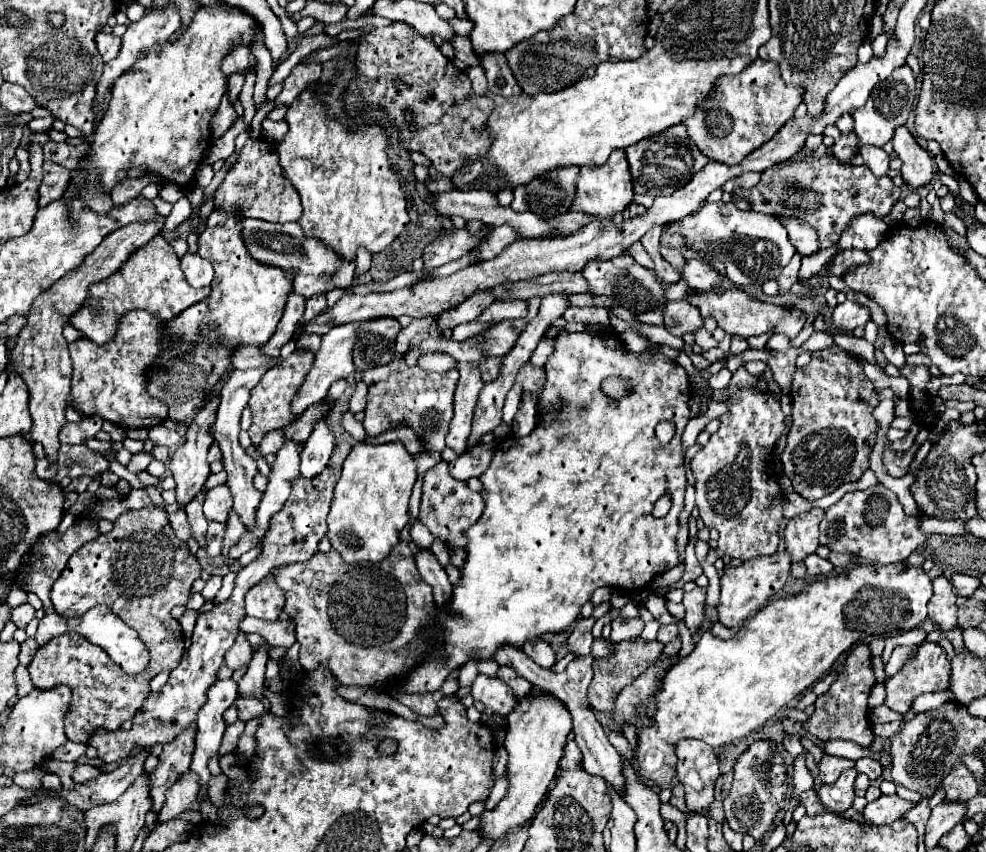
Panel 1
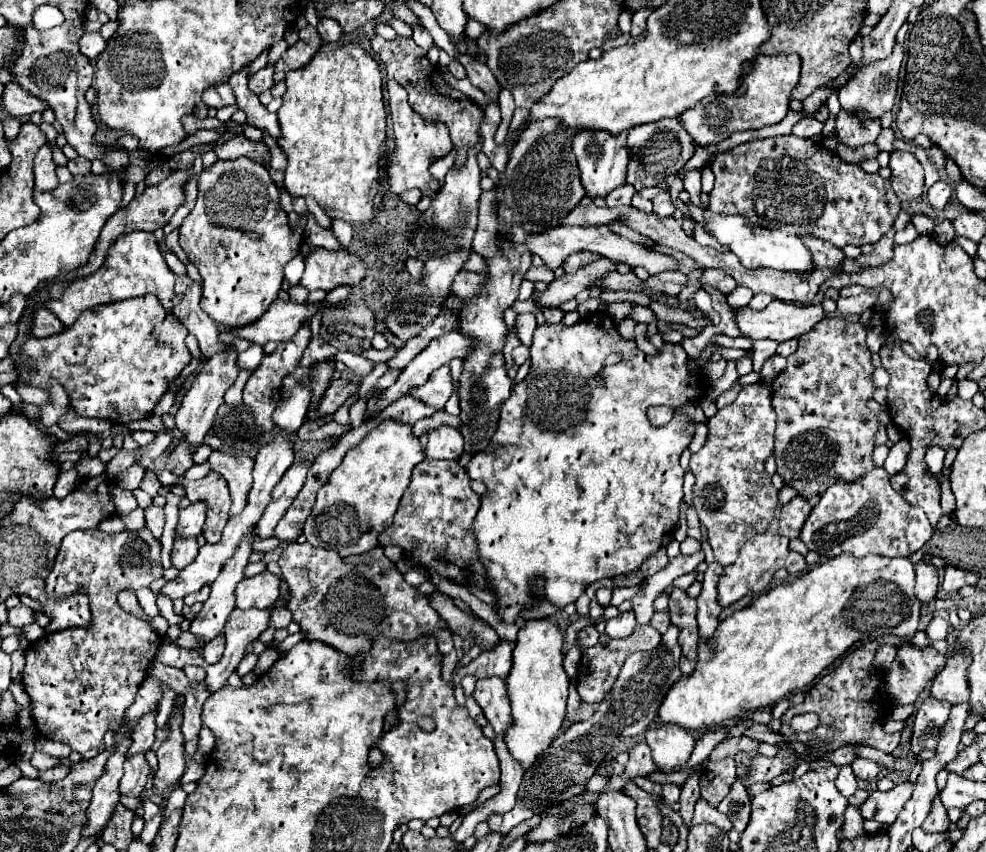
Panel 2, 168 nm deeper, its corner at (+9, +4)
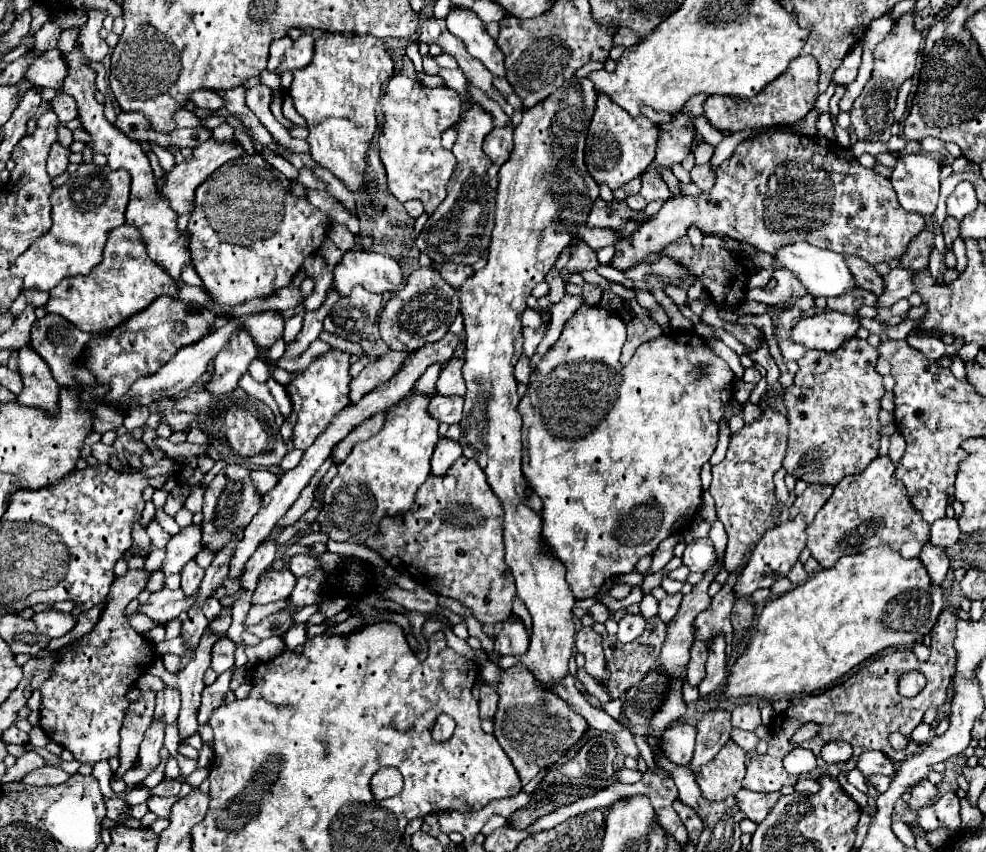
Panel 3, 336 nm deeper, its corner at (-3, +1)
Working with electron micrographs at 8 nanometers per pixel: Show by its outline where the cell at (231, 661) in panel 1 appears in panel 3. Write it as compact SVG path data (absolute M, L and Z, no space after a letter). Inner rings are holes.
M227 636L219 638L217 644L213 644L211 648L211 668L221 674L229 668L233 668L233 662L235 662L235 642L229 640Z

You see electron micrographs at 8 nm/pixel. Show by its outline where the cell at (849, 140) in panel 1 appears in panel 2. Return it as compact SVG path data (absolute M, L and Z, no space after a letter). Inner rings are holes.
M841 109L841 113L837 115L837 139L839 143L847 145L847 147L859 147L865 143L873 143L881 131L881 123L877 121L869 121L869 117L863 117L861 121L855 117L849 117L849 113L845 113Z

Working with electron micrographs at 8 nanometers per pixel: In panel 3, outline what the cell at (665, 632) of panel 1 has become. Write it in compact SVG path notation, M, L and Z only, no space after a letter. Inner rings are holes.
M667 594L663 600L659 600L659 618L661 618L663 622L669 622L669 620L677 614L681 596L683 596L683 594Z

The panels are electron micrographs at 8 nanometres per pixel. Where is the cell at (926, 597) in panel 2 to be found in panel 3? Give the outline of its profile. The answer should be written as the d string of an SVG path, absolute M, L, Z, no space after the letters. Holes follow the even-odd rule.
M927 542L919 554L919 560L925 564L933 584L941 584L945 580L945 574L949 570L949 558L945 554L945 548Z

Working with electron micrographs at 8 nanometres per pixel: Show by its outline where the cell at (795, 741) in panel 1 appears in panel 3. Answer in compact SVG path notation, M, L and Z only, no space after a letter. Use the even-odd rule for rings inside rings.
M729 740L701 770L691 770L705 800L723 800L741 790L745 776L745 750Z

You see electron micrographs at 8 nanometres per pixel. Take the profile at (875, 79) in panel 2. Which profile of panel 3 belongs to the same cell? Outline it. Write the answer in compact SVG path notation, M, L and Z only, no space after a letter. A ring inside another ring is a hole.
M915 10L903 14L887 38L875 48L873 76L903 84L915 72L915 60L921 46L921 32L915 30Z

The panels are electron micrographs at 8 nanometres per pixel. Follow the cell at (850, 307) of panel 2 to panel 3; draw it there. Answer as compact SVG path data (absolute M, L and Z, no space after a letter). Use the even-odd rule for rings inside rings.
M893 268L889 276L885 276L885 292L879 296L877 308L889 308L901 298L909 298L915 292L913 286L913 276L917 272L907 270L907 268Z

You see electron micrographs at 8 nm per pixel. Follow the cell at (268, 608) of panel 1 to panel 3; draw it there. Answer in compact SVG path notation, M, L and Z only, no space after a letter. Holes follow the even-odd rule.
M265 570L259 578L257 590L253 594L253 604L269 604L277 600L287 600L295 588L297 578L289 570Z

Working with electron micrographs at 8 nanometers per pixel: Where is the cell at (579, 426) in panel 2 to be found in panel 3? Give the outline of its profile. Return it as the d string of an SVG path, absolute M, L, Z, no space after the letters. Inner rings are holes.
M581 304L581 308L565 322L563 332L559 340L543 354L541 362L535 366L531 374L531 382L527 386L525 396L519 402L519 414L523 418L522 444L523 444L523 472L525 478L531 482L531 488L535 494L543 500L543 536L549 544L549 550L567 566L567 580L573 590L575 600L585 600L591 598L599 592L603 582L607 578L619 576L633 572L635 564L643 556L651 556L653 550L663 542L667 536L683 528L685 524L689 526L691 520L697 514L697 508L701 506L701 466L711 458L715 446L717 446L717 424L721 420L729 422L733 412L731 400L733 400L733 372L727 366L725 360L721 360L713 348L697 334L689 332L677 332L677 334L665 334L655 340L649 340L641 344L633 358L621 366L619 356L621 356L621 346L625 342L625 322L611 310L605 310L601 306L587 306ZM697 364L707 364L707 376L697 376Z

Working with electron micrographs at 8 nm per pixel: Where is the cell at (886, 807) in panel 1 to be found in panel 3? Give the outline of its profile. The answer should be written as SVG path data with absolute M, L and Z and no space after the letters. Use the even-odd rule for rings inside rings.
M921 780L913 790L911 790L911 800L907 802L911 810L919 810L923 806L927 806L929 802L933 802L939 794L939 788L935 784L931 784L929 780Z

